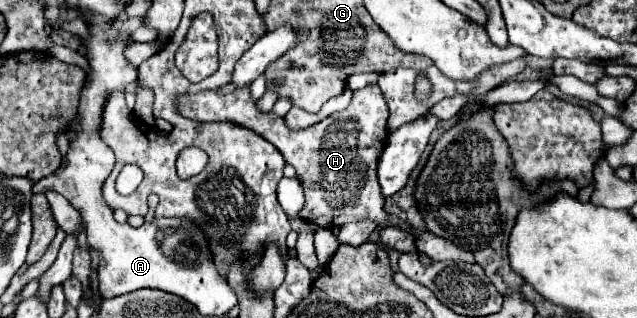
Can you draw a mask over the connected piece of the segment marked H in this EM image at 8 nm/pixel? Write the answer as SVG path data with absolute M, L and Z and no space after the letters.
M368 85L364 89L354 91L354 99L348 109L326 117L324 121L304 129L292 131L286 127L282 117L274 113L260 113L256 111L254 99L250 97L250 89L236 89L228 95L218 95L216 91L200 91L196 95L180 97L178 109L184 117L194 119L198 123L212 123L212 121L230 121L242 125L266 141L270 141L296 169L298 181L304 189L306 203L300 211L300 217L308 223L316 223L318 227L340 227L352 221L374 221L374 223L392 223L396 229L406 229L406 233L416 237L416 247L430 255L434 261L466 261L476 263L474 255L444 237L434 237L430 231L416 231L408 221L402 221L396 215L390 215L384 209L384 195L380 193L376 181L376 159L386 145L386 119L388 119L388 105L382 97L378 85Z

